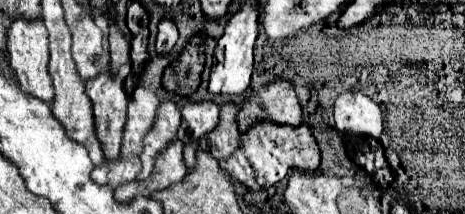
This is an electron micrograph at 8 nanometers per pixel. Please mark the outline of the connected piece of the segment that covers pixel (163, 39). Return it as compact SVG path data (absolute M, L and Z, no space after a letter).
M165 18L159 22L159 32L157 32L157 52L165 56L177 42L177 26L173 20Z

